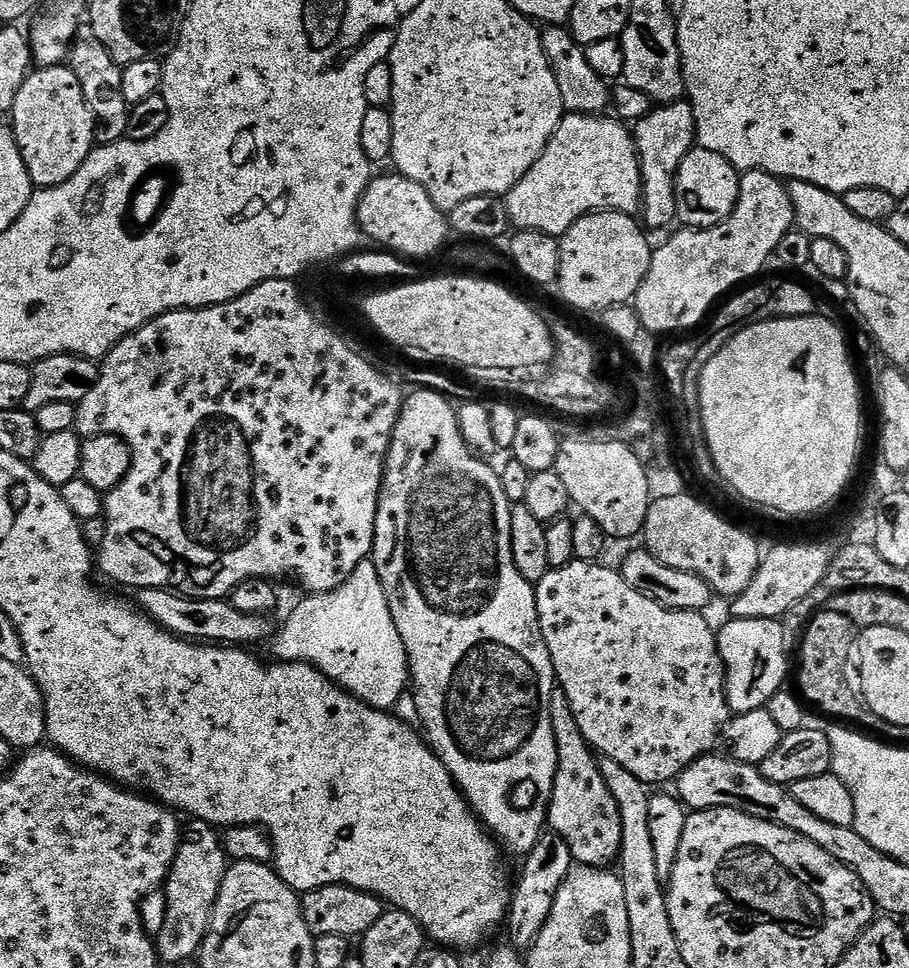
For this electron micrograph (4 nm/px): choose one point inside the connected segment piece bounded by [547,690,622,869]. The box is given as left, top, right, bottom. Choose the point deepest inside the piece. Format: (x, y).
(583, 811)

